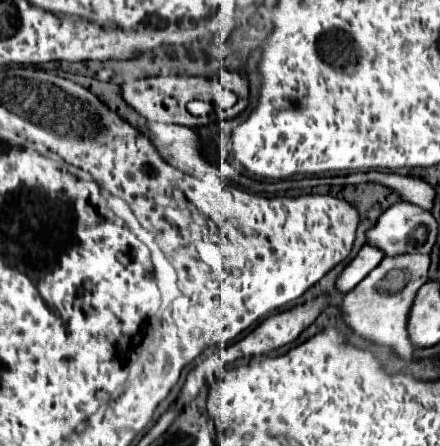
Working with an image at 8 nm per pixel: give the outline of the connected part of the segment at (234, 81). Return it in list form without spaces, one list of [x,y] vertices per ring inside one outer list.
[[[230,71],[218,73],[218,79],[220,79],[224,89],[230,89],[238,97],[236,103],[230,109],[220,111],[222,119],[232,119],[232,117],[236,117],[248,105],[248,85],[246,85],[246,81],[238,73],[230,73]]]

